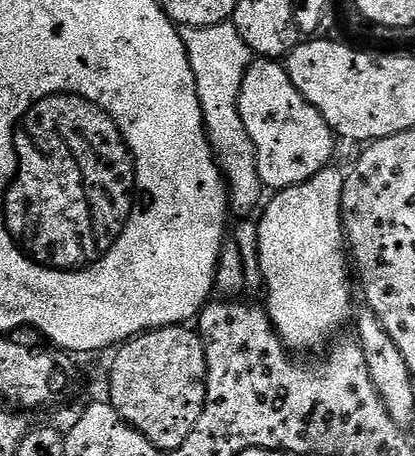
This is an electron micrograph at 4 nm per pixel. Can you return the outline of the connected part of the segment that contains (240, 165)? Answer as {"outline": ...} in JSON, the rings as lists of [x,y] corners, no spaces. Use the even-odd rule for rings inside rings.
{"outline":[[[230,21],[205,27],[181,26],[179,32],[182,45],[186,47],[190,69],[194,71],[194,85],[198,101],[202,105],[208,140],[216,154],[220,170],[224,173],[224,182],[228,184],[229,212],[236,217],[251,216],[251,211],[255,212],[261,206],[260,194],[265,194],[266,191],[258,177],[254,141],[250,141],[250,133],[246,133],[242,117],[238,113],[238,97],[246,69],[254,62],[253,53],[246,41],[242,41],[242,33],[238,33],[238,29]]]}

